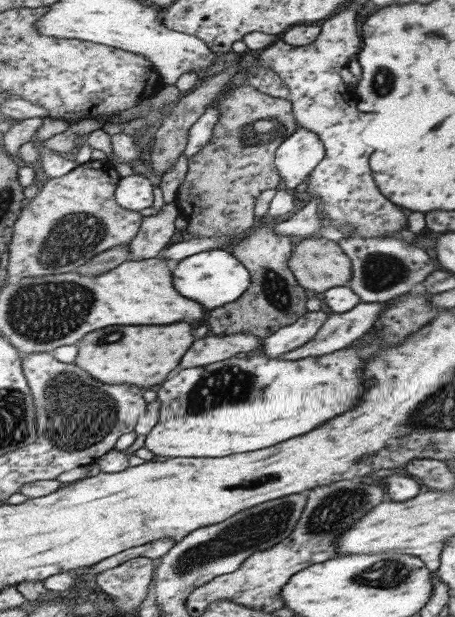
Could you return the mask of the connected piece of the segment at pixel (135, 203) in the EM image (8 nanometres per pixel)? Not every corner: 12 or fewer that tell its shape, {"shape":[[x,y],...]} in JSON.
{"shape":[[139,174],[121,178],[115,196],[126,210],[154,206],[154,186]]}

